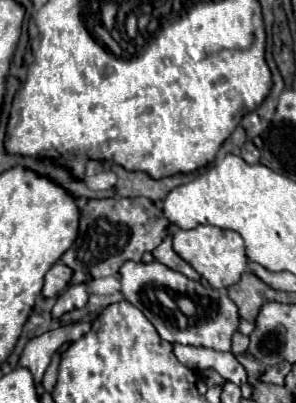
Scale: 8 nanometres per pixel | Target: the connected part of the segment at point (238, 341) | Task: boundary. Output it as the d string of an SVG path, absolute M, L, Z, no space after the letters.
M233 333L233 353L235 355L241 355L241 353L245 353L247 351L247 345L249 345L249 337L247 335L241 335L241 333Z

